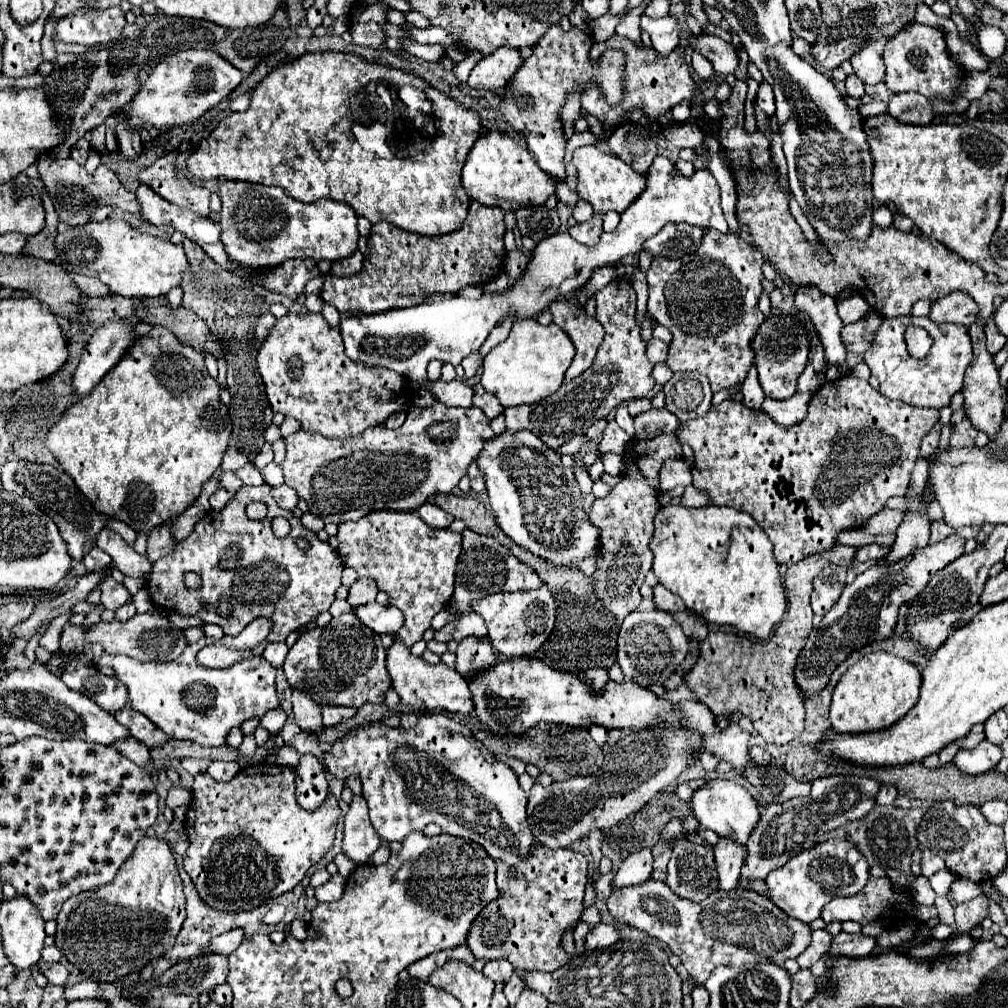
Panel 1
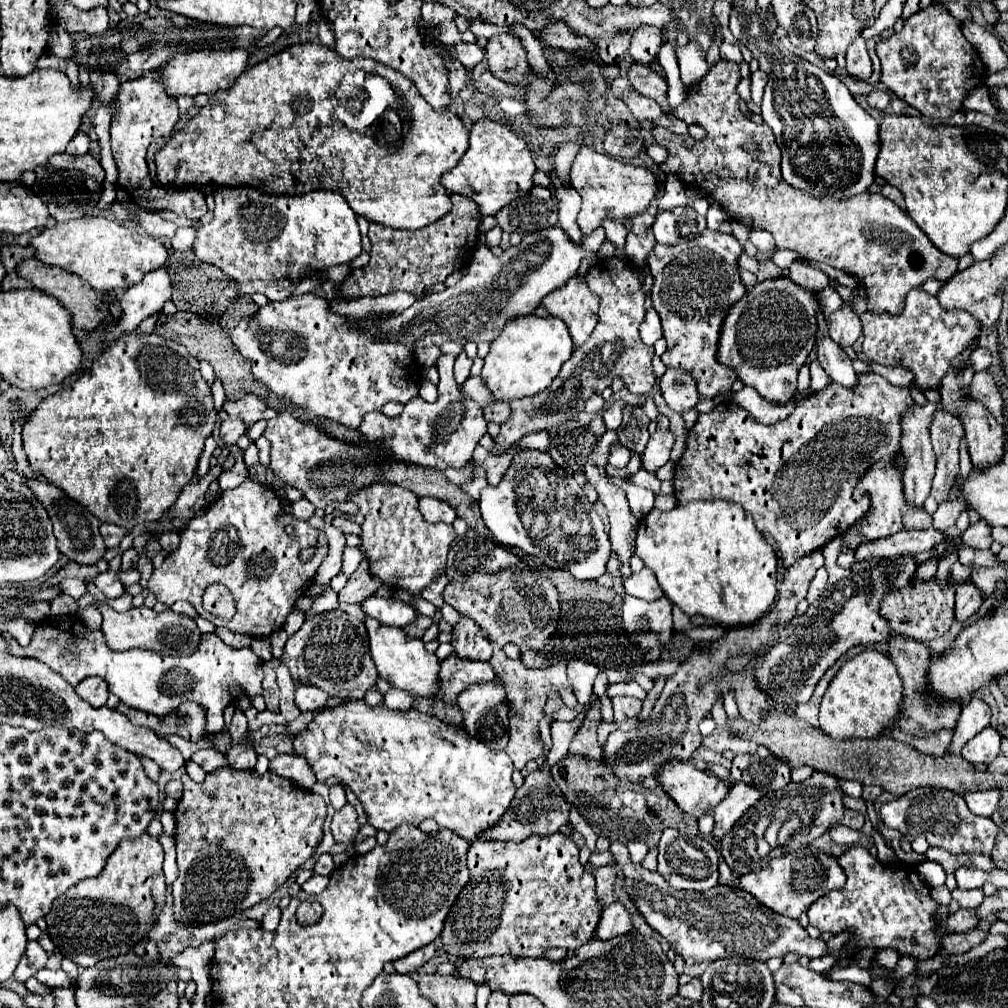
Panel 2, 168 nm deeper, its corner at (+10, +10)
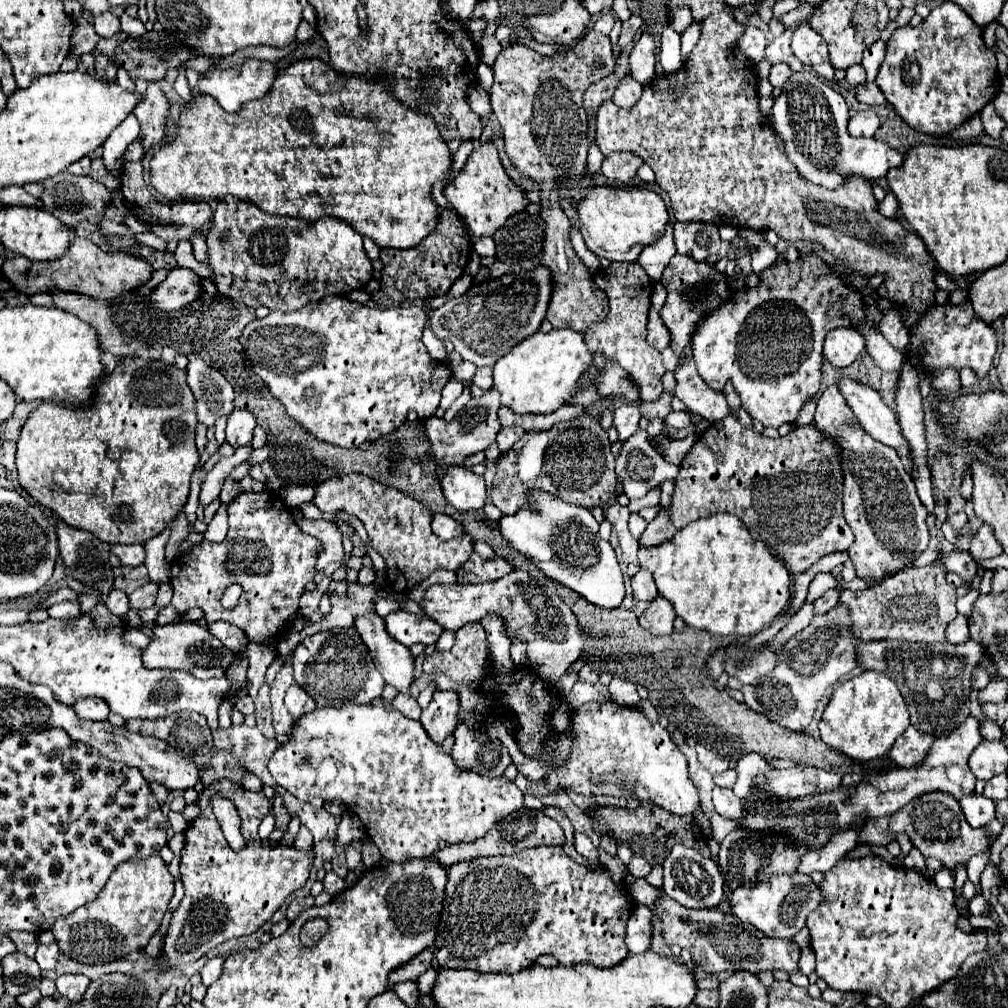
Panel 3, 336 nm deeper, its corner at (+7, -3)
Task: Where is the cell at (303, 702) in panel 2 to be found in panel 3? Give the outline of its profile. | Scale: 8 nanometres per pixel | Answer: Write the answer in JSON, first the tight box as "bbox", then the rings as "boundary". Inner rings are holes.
{"bbox":[284,683,316,719],"boundary":[[[296,683],[286,691],[284,703],[286,703],[286,709],[290,711],[290,715],[294,719],[300,719],[302,715],[316,709],[316,703],[312,701],[312,697],[302,687],[296,687]]]}

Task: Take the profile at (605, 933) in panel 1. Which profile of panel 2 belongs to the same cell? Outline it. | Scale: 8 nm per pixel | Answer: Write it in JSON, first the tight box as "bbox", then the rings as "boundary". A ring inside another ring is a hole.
{"bbox":[597,904,633,940],"boundary":[[[611,904],[603,910],[599,926],[597,926],[597,938],[599,940],[611,940],[615,936],[623,936],[633,930],[631,914],[623,904]]]}

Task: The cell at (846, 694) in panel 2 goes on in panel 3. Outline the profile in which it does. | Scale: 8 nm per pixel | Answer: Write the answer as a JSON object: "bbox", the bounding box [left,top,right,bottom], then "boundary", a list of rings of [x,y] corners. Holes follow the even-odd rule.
{"bbox":[818,671,910,761],"boundary":[[[864,671],[862,675],[840,683],[818,723],[822,741],[856,761],[870,761],[886,755],[908,725],[910,719],[904,697],[892,679],[878,671]]]}

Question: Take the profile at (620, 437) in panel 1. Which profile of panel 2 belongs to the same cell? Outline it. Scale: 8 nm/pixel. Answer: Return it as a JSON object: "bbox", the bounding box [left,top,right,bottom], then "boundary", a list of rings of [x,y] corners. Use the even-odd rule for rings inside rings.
{"bbox":[603,402,625,430],"boundary":[[[613,402],[605,412],[603,412],[603,420],[607,424],[607,430],[617,430],[621,424],[621,414],[623,414],[625,402]]]}

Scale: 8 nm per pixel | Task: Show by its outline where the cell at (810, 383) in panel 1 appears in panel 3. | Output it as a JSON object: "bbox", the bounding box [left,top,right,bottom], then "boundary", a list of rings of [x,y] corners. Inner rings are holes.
{"bbox":[814,385,930,581],"boundary":[[[830,385],[820,393],[814,425],[842,447],[844,515],[856,537],[848,555],[856,567],[856,575],[880,581],[884,575],[904,569],[926,551],[930,529],[926,523],[928,511],[920,503],[916,487],[898,453],[892,447],[874,441],[860,427],[836,385]]]}

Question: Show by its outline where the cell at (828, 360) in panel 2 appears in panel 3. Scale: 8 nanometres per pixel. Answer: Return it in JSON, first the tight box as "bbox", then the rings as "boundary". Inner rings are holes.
{"bbox":[836,377,912,471],"boundary":[[[840,377],[836,385],[864,431],[876,441],[894,447],[906,471],[912,471],[912,463],[908,463],[908,443],[900,433],[898,417],[890,411],[890,407],[884,405],[880,393],[850,377]]]}

